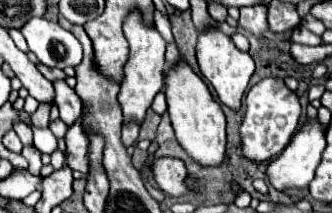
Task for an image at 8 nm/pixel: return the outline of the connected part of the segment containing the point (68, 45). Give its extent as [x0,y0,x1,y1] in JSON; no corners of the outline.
[20,18,82,68]

